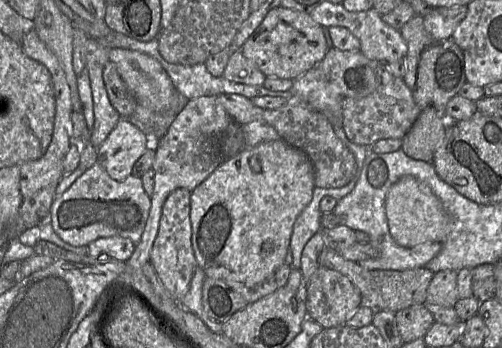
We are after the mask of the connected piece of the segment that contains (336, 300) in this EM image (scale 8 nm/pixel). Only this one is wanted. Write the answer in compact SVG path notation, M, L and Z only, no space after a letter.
M324 266L312 274L306 291L307 318L323 328L343 326L363 304L360 291L348 277Z

